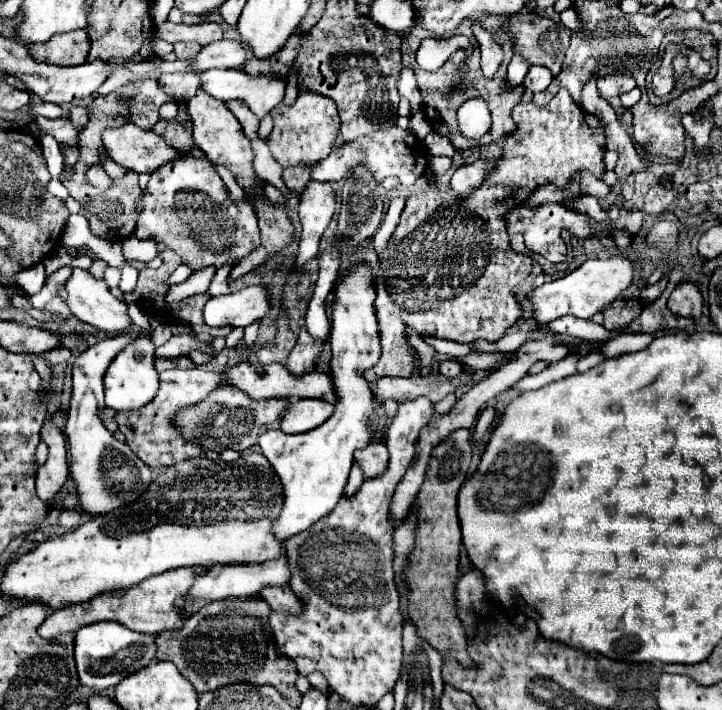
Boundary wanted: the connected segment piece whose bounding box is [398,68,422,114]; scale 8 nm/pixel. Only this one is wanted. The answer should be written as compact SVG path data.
M402 68L400 80L398 80L398 92L400 92L400 96L404 96L404 98L410 100L412 114L416 114L418 110L422 110L422 96L420 96L420 88L418 88L416 78L414 78L414 74L412 74L410 68Z

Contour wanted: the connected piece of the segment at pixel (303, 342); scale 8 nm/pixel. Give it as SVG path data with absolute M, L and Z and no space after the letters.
M302 326L300 332L298 332L296 346L294 346L294 350L290 352L288 362L286 362L286 368L290 370L290 374L294 374L294 376L306 374L306 372L318 362L322 348L324 348L324 340L312 338L312 336L308 334L306 326Z

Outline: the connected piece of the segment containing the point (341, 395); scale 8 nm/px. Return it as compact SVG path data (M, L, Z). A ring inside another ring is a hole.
M356 264L354 270L334 284L332 304L332 360L330 378L336 392L334 414L318 428L300 434L286 436L282 430L266 430L260 436L260 450L274 466L284 486L284 508L272 530L280 540L304 532L308 526L326 516L344 494L350 468L354 464L354 450L366 448L374 438L370 428L376 410L376 398L364 372L372 368L380 358L380 338L374 300L376 292L372 286L370 264Z

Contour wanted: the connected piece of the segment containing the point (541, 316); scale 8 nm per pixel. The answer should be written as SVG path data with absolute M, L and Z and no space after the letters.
M612 256L612 258L602 258L602 260L600 258L586 260L580 268L566 274L564 278L546 282L528 294L528 300L532 302L532 310L534 310L532 318L538 326L544 326L568 314L588 320L596 312L602 312L606 306L610 306L610 302L620 298L622 290L626 290L630 282L632 282L632 264L626 258Z

